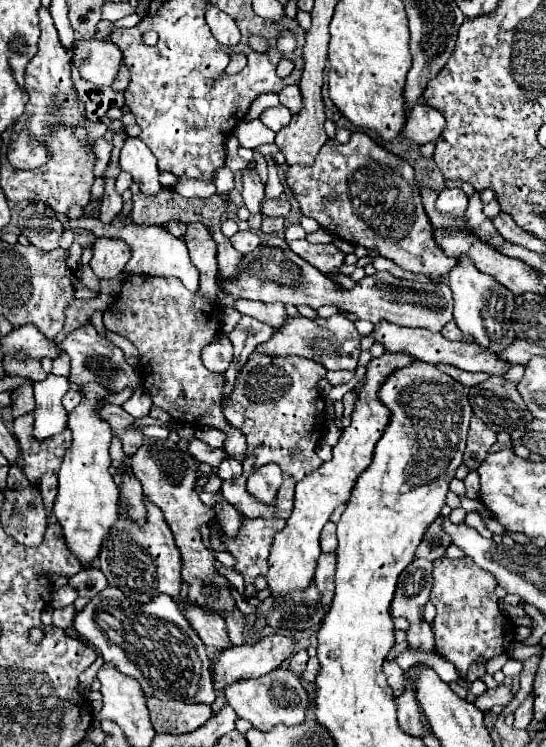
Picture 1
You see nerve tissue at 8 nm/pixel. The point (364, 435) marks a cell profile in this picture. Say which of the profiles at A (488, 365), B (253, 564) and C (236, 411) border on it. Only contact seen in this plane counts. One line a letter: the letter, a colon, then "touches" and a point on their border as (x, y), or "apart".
A: touches (401, 351)
B: touches (270, 547)
C: touches (294, 490)

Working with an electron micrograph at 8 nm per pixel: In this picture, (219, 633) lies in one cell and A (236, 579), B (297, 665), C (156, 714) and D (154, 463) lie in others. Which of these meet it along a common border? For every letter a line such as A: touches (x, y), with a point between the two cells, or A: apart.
A: apart
B: apart
C: apart
D: touches (205, 608)

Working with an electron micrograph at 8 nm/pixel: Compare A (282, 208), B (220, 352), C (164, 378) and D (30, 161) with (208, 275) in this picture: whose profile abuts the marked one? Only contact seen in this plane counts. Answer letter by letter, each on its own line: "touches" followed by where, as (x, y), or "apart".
A: apart
B: apart
C: touches (207, 298)
D: apart

